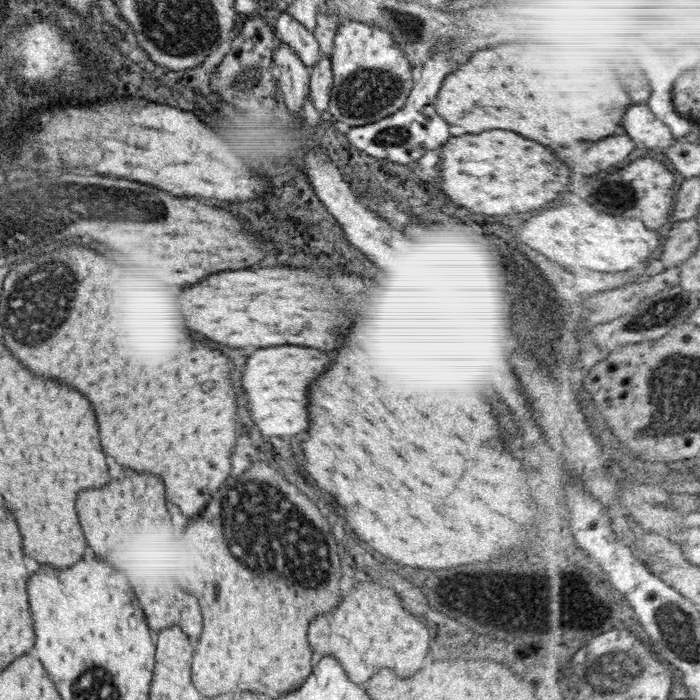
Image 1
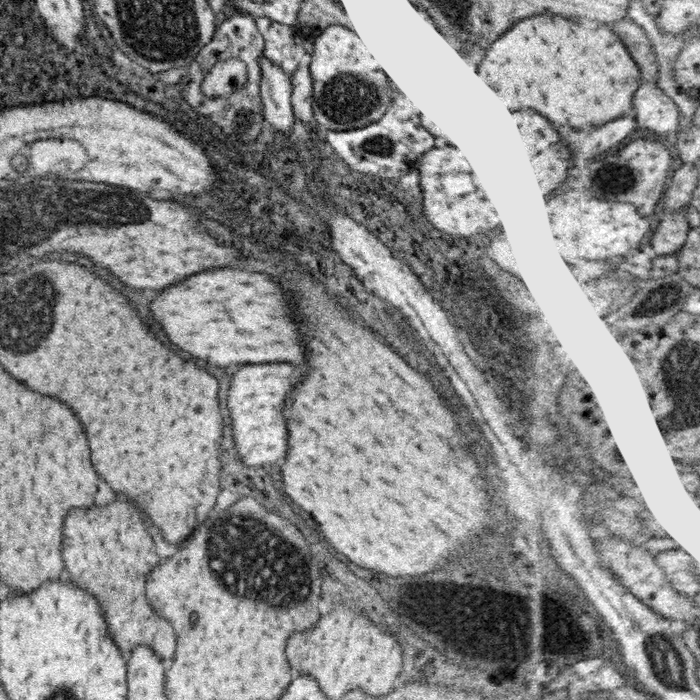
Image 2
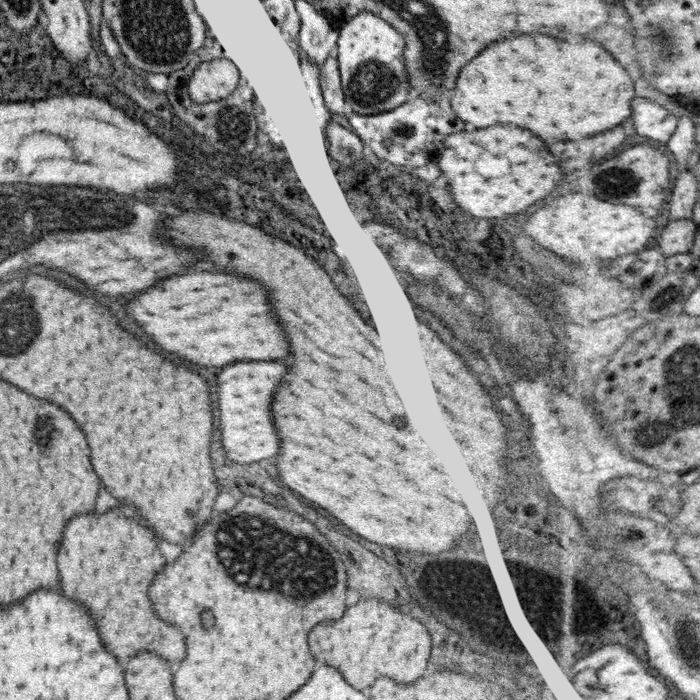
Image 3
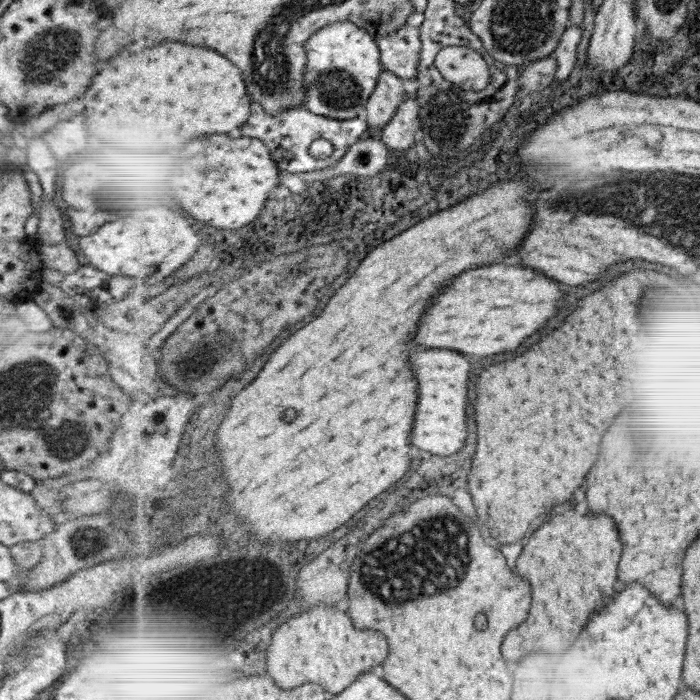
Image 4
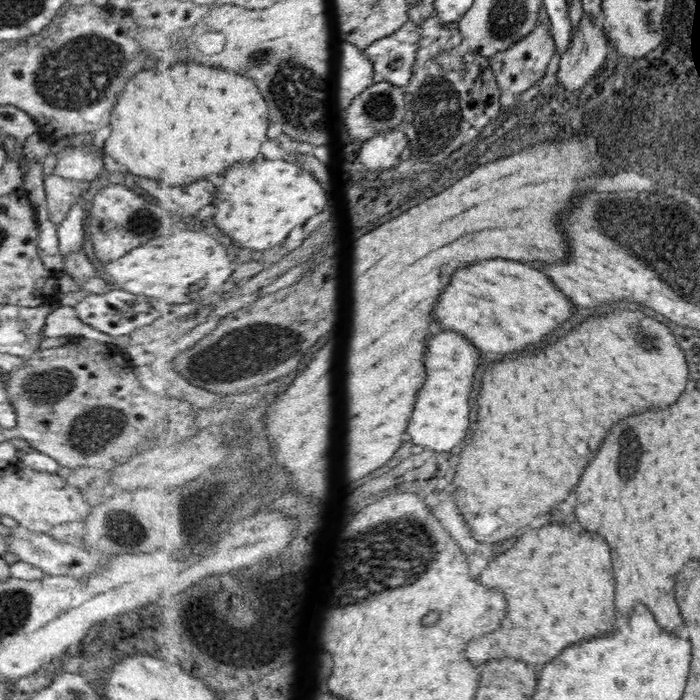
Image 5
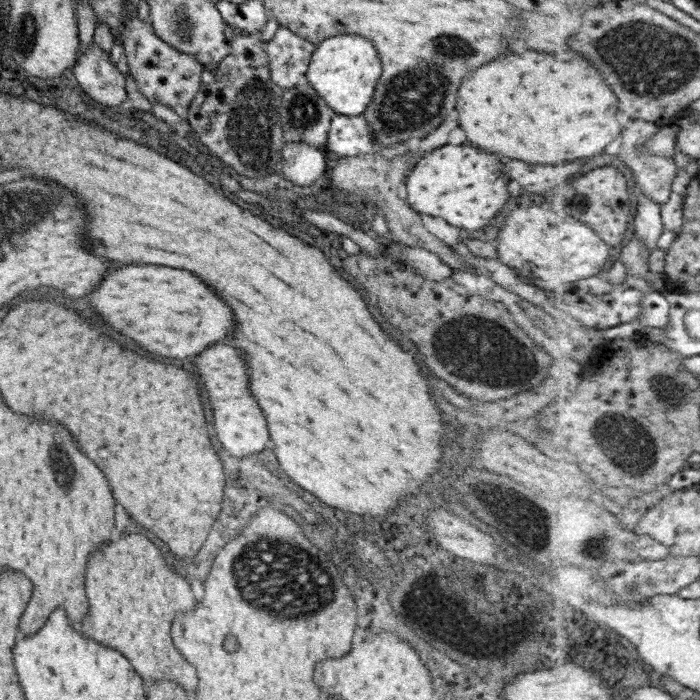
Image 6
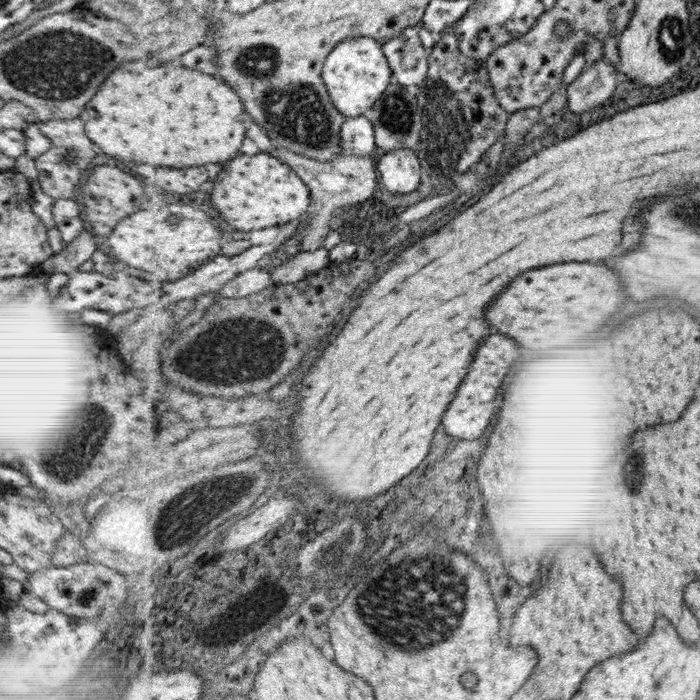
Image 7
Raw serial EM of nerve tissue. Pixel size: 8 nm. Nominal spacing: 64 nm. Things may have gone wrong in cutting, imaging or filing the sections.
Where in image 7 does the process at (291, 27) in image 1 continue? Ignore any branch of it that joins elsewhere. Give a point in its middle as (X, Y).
(406, 56)

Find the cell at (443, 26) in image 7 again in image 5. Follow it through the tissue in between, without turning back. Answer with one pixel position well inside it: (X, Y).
(450, 7)

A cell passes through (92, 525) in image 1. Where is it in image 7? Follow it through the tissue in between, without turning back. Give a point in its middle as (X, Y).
(575, 616)

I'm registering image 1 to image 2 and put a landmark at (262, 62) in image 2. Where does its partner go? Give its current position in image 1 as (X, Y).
(282, 62)

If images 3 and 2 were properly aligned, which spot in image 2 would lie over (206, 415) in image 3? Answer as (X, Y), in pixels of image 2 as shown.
(210, 416)

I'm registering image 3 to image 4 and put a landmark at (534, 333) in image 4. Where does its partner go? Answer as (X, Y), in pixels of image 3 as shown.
(144, 344)

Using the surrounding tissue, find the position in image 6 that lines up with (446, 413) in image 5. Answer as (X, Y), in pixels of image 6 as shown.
(240, 419)

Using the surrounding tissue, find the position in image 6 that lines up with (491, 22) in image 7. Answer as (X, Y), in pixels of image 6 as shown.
(201, 28)

